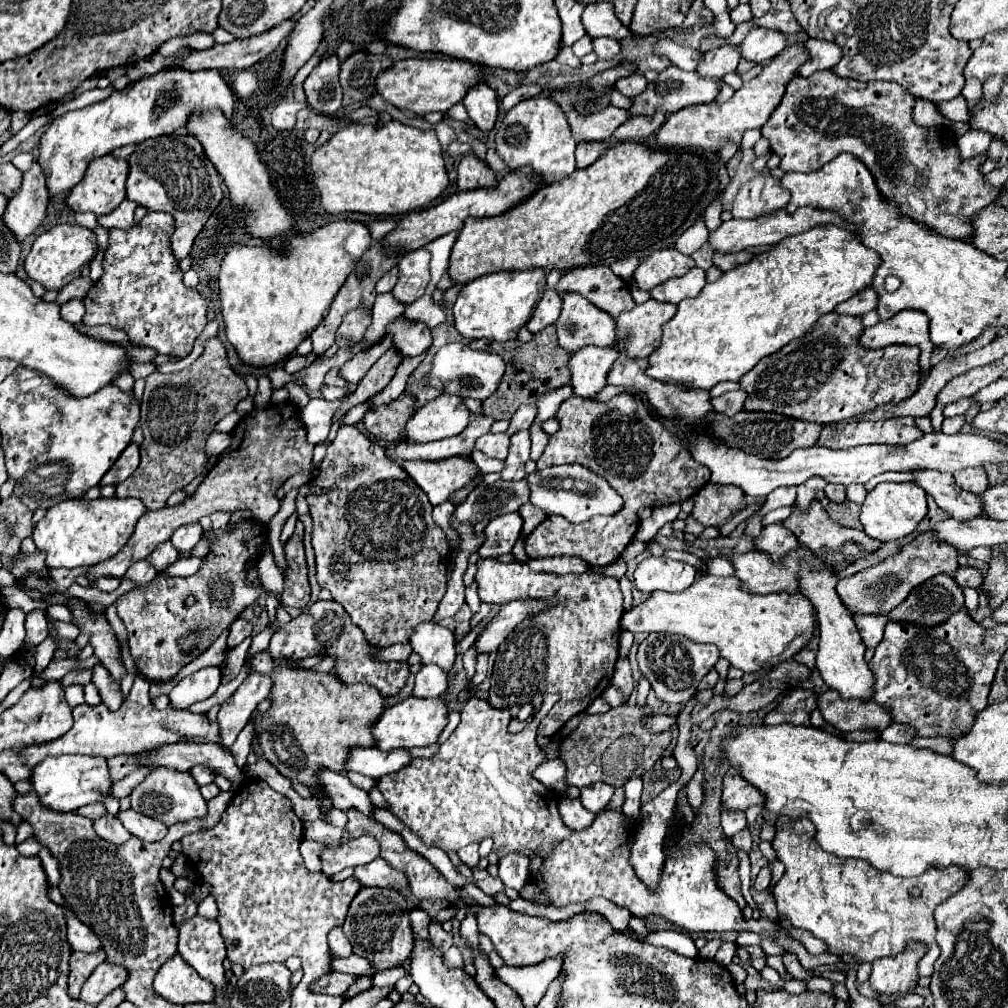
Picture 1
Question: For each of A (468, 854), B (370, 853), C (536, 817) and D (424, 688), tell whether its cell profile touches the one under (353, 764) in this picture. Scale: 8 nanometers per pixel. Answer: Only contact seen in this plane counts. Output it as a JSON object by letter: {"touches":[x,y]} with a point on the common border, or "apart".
{"A":"apart","B":"apart","C":{"touches":[395,771]},"D":"apart"}

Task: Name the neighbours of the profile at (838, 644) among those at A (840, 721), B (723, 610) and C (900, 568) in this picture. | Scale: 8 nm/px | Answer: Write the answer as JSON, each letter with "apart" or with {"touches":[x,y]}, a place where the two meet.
{"A":{"touches":[850,698]},"B":{"touches":[809,600]},"C":{"touches":[841,601]}}

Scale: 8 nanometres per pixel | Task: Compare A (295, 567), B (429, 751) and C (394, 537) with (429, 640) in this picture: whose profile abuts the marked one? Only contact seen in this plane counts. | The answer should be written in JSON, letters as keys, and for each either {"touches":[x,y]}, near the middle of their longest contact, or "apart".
{"A":"apart","B":"apart","C":{"touches":[416,627]}}

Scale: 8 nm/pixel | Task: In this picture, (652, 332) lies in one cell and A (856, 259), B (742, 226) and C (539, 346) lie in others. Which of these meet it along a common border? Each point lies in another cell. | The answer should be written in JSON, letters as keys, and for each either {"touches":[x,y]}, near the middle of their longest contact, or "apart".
{"A":{"touches":[661,331]},"B":"apart","C":"apart"}

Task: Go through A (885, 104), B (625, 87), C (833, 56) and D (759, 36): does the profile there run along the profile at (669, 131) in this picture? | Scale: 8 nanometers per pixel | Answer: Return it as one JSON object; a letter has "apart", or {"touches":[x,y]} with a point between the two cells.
{"A":{"touches":[779,103]},"B":"apart","C":{"touches":[806,58]},"D":{"touches":[775,55]}}

